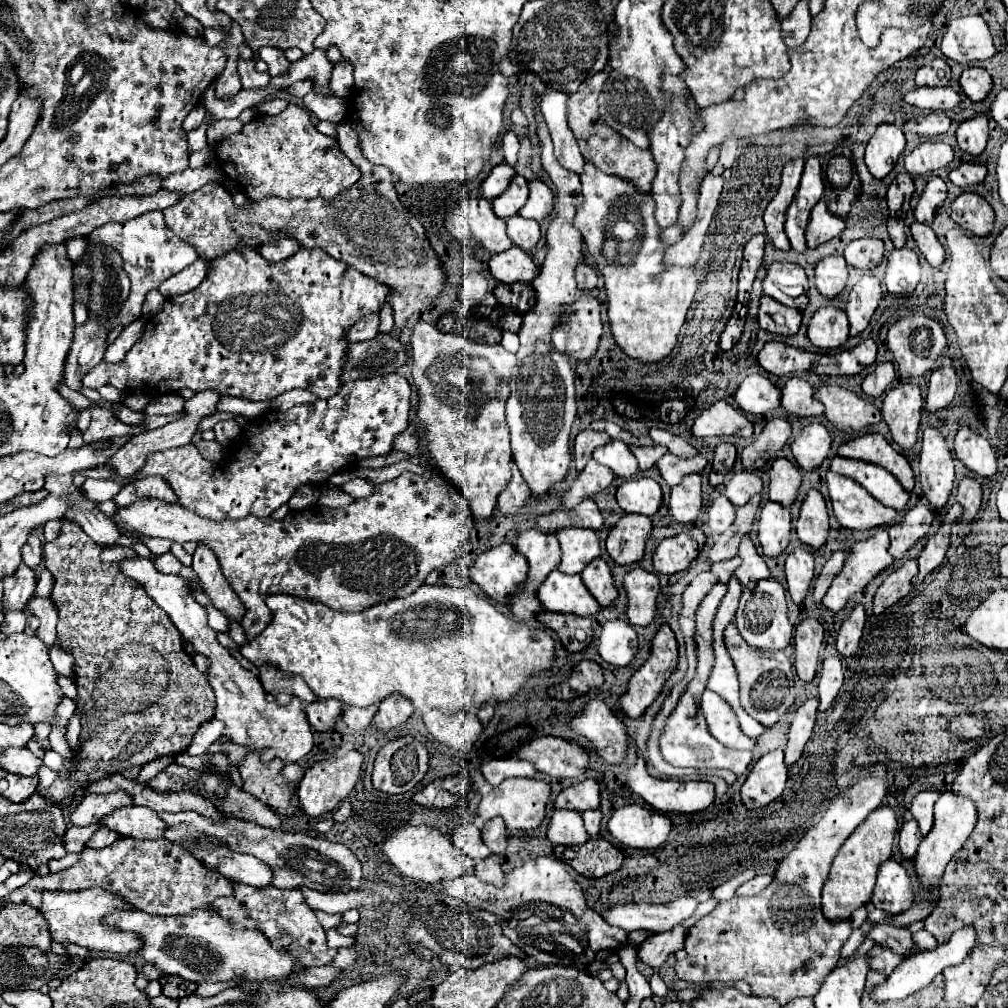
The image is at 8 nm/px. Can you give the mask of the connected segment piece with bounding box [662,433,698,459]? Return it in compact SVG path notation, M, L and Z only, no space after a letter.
M666 433L666 437L664 437L662 443L668 447L670 453L674 453L674 455L678 455L678 457L684 457L684 459L694 457L694 455L698 453L688 441L684 441L684 439L678 437L678 435L668 435L668 433Z

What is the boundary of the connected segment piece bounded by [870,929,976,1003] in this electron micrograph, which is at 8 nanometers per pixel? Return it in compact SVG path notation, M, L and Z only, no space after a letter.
M962 929L962 931L956 931L954 937L944 943L944 945L938 945L936 949L932 951L926 951L926 953L918 953L918 955L912 955L912 957L906 957L896 969L892 975L888 975L888 979L882 983L882 985L876 985L872 991L870 991L870 997L874 1001L896 1001L896 999L906 999L910 997L912 993L928 987L932 983L932 979L942 973L946 967L952 967L952 965L958 965L966 959L966 955L972 951L974 947L974 941L976 941L976 933L974 929Z

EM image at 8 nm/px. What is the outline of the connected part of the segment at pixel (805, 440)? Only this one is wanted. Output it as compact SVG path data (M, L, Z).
M810 423L792 443L792 453L798 465L806 471L816 469L830 453L832 439L822 423Z

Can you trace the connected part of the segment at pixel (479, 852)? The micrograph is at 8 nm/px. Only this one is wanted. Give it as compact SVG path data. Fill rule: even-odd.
M466 823L466 825L460 825L456 831L454 831L454 845L466 853L470 859L474 861L482 861L486 857L492 855L492 851L482 843L482 837L480 837L480 829L474 827L472 823Z

